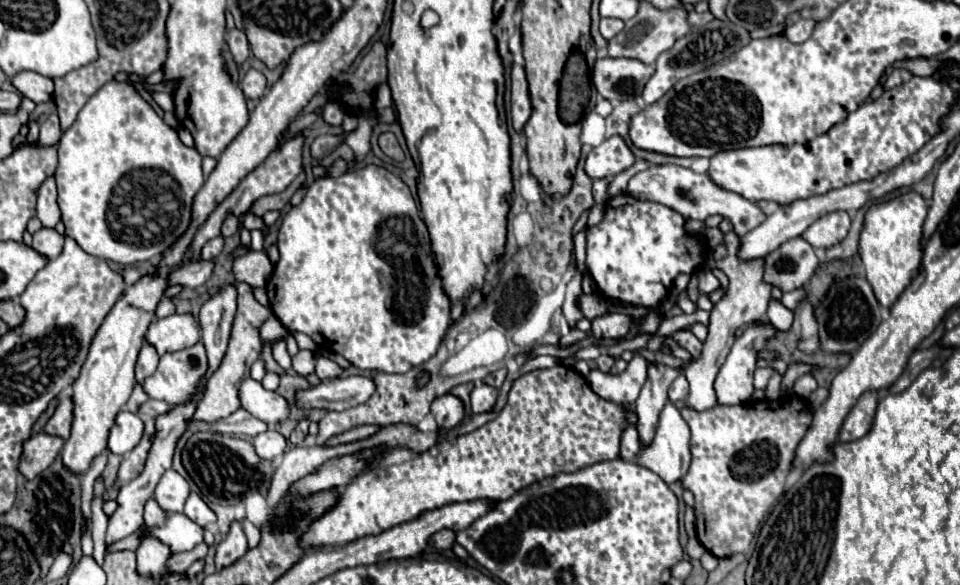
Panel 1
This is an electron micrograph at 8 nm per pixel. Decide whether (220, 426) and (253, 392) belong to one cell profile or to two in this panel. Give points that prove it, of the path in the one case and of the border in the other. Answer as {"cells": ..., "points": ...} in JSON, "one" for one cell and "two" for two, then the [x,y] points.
{"cells":"two","points":[[242,408],[248,411],[248,413],[251,413],[254,417],[260,419],[260,421],[264,421],[264,423],[267,423],[269,425],[269,428]]}

